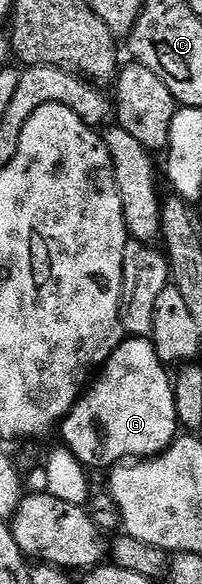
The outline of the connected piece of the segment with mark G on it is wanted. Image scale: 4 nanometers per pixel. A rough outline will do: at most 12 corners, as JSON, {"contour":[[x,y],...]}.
{"contour":[[125,338],[62,421],[85,468],[160,455],[172,383]]}

